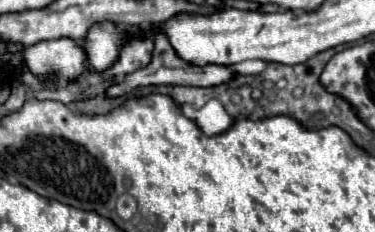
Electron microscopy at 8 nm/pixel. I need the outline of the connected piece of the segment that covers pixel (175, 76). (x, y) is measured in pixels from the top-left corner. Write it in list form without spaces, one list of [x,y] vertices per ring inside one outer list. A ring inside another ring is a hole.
[[[155,28],[155,52],[153,52],[153,60],[147,68],[141,68],[139,72],[133,72],[133,74],[127,74],[123,78],[123,82],[117,82],[115,86],[111,86],[107,90],[107,96],[109,98],[115,98],[115,96],[121,96],[137,86],[149,86],[149,84],[181,84],[181,86],[219,86],[219,84],[225,84],[229,82],[231,78],[235,76],[235,72],[229,68],[229,66],[215,66],[215,64],[209,64],[209,66],[193,66],[193,64],[187,64],[183,60],[179,60],[179,56],[175,56],[173,48],[167,44],[167,38],[163,34],[157,34],[157,28]]]

